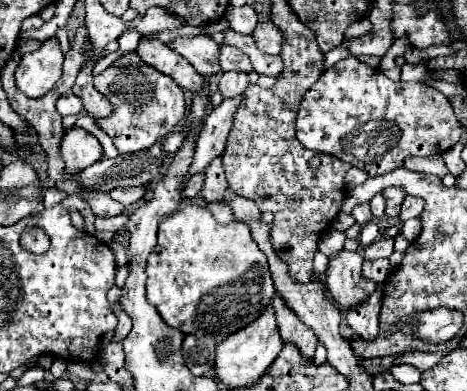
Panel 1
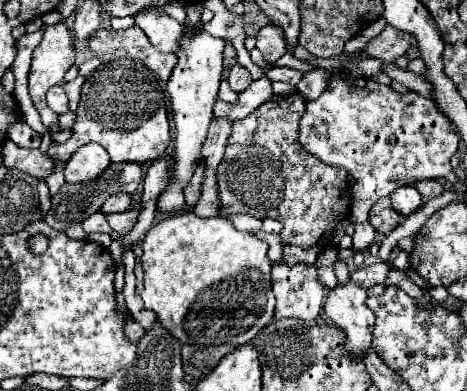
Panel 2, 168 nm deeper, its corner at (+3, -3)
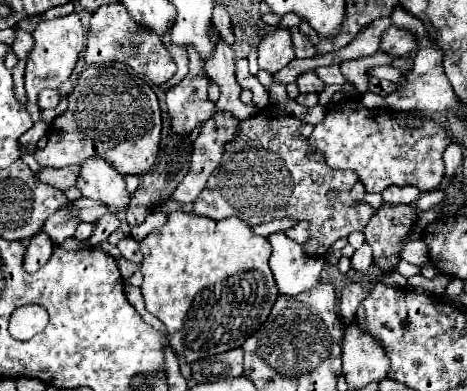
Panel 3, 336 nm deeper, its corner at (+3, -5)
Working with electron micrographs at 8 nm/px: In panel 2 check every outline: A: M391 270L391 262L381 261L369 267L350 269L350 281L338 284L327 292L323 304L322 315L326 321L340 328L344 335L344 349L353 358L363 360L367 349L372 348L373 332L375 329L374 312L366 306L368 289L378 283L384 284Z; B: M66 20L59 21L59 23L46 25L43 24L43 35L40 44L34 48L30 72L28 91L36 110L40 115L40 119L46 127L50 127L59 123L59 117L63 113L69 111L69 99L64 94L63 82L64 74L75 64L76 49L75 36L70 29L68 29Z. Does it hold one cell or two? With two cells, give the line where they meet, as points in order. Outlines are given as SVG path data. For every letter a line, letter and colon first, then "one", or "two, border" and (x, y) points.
A: one
B: two, border (62, 84), (54, 85), (45, 93), (46, 104), (59, 115)

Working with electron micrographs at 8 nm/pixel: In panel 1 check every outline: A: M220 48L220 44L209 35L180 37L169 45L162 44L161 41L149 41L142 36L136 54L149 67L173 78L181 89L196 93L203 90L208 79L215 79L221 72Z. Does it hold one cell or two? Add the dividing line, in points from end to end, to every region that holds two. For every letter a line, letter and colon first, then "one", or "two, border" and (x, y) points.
A: two, border (167, 45), (184, 57), (197, 72), (207, 79)

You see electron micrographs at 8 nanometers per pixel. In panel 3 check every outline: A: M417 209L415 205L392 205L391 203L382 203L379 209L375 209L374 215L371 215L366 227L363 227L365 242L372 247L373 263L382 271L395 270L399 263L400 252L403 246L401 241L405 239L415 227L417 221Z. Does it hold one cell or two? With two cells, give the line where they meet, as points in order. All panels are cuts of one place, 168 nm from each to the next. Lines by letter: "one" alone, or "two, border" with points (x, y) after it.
A: one

